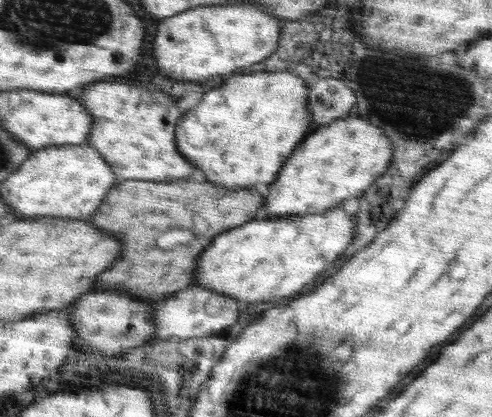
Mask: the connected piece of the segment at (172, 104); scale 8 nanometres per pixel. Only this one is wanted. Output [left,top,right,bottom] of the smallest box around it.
[71,80,199,182]

